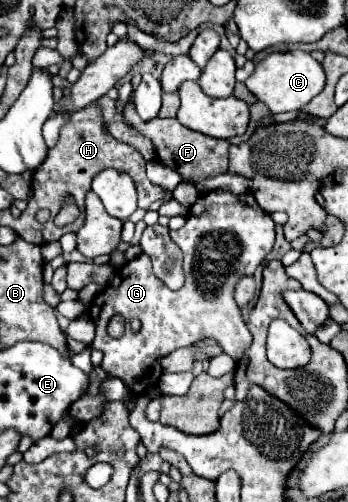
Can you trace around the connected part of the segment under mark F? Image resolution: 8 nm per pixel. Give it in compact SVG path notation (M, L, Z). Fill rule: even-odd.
M132 99L124 107L124 121L132 129L142 133L146 139L150 139L150 143L154 145L154 151L156 151L156 159L162 165L174 169L176 173L180 173L190 183L206 181L206 177L210 179L210 177L222 175L228 169L230 141L214 139L214 137L208 137L208 135L200 135L198 131L192 131L192 129L186 129L184 125L180 125L178 119L152 119L152 121L144 123L138 113L136 113L136 107L134 107Z

